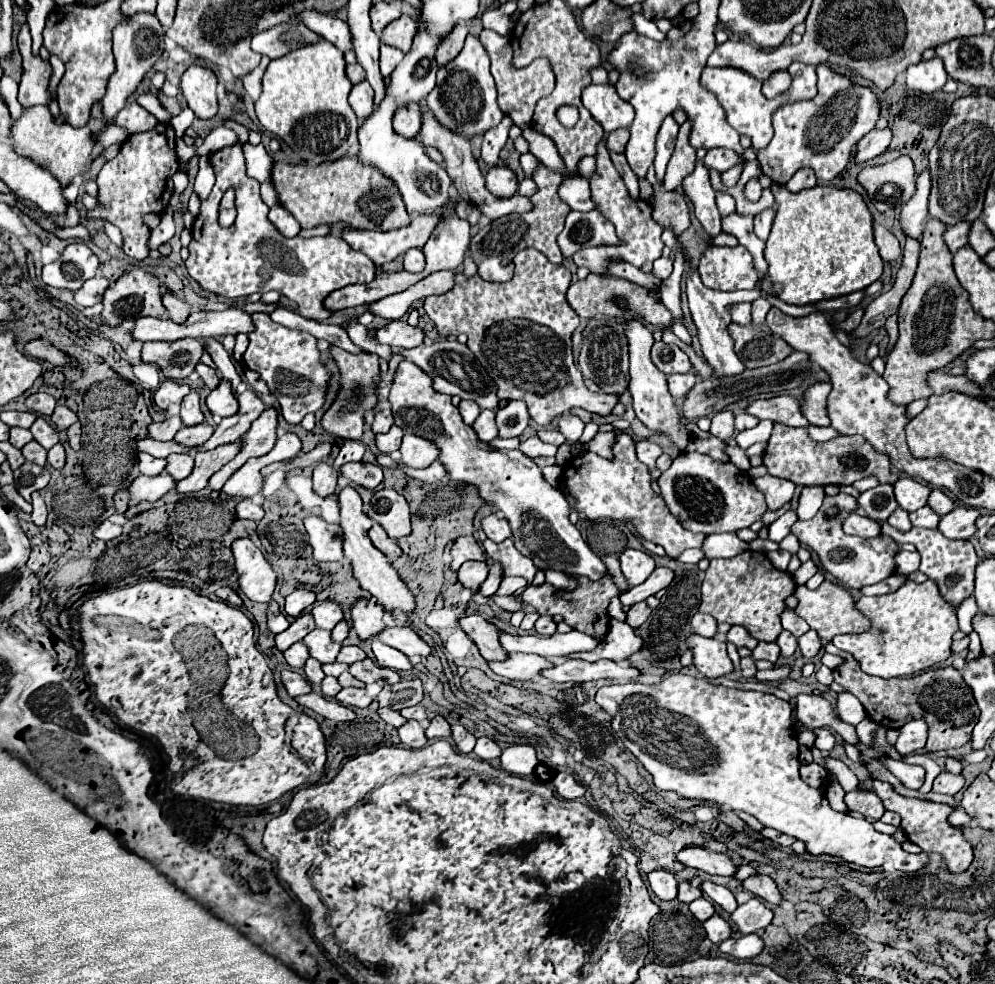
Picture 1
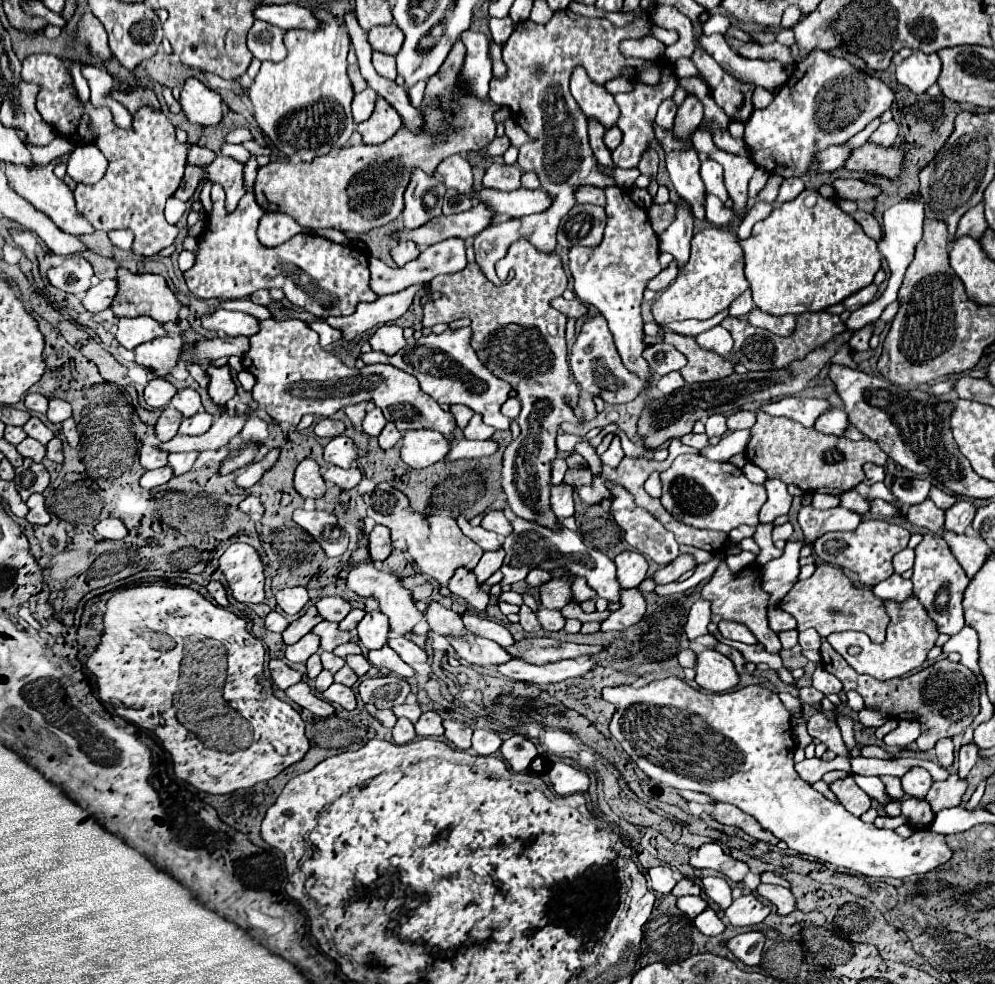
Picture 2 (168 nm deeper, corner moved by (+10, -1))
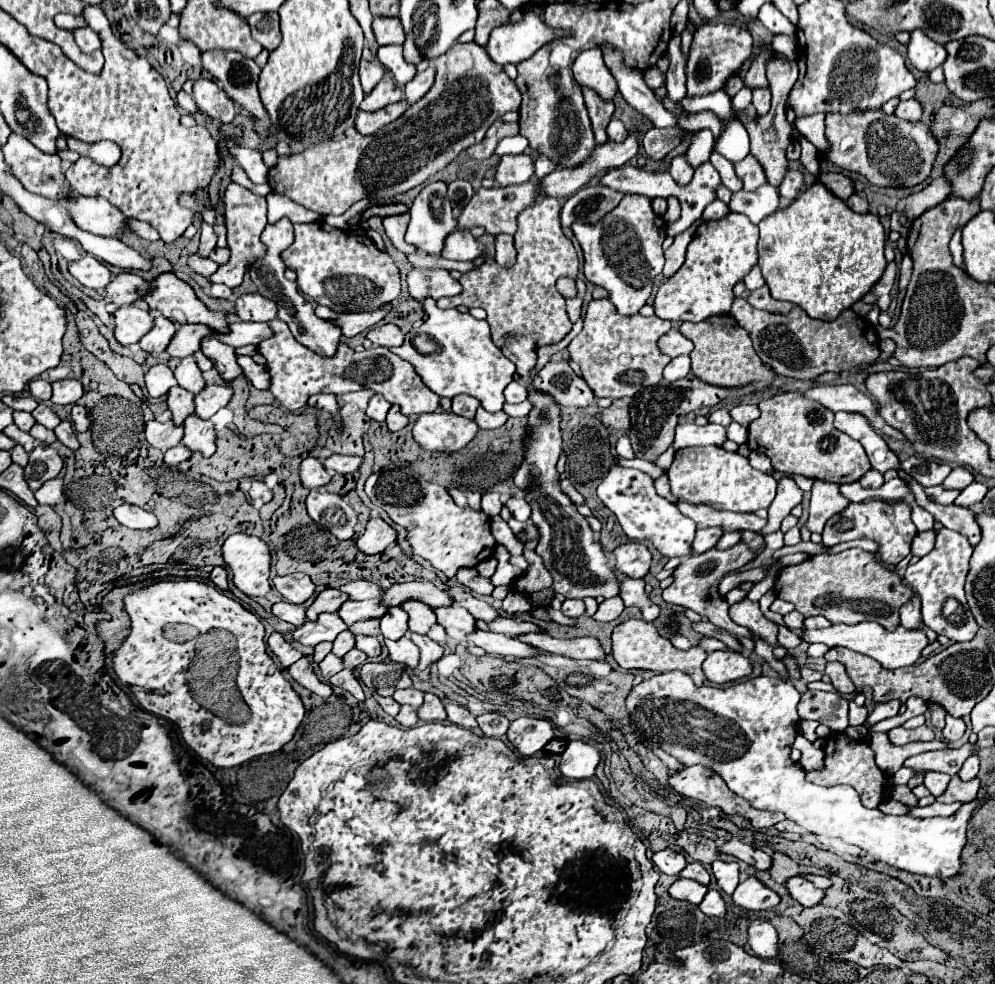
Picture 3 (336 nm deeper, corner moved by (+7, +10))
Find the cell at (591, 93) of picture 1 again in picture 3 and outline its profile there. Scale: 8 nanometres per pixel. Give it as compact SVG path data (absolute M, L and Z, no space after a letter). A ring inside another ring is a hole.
M591 48L581 52L573 62L573 76L583 88L591 88L605 102L611 102L617 96L617 82L611 70L603 62L603 52Z

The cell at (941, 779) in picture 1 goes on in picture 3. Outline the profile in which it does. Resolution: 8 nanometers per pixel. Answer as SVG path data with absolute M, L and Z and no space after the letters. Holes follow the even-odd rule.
M953 776L945 788L945 792L941 796L937 796L937 802L943 804L951 804L951 802L971 802L977 798L977 790L979 790L979 778L967 780L963 782L959 776Z

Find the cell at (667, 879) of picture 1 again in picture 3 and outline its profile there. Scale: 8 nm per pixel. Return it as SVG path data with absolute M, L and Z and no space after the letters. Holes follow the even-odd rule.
M673 850L655 852L653 854L653 864L667 876L677 876L687 866L685 856L679 854L679 852L673 852Z

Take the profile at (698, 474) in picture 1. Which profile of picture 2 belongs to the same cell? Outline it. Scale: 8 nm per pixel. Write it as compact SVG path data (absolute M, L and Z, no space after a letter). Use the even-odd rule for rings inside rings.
M678 455L660 477L662 505L686 525L726 533L738 525L758 525L758 511L766 501L766 489L750 483L732 463L716 463L700 455Z

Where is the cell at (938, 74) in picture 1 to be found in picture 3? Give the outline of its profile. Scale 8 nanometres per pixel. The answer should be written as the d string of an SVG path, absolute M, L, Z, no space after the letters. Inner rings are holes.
M915 30L911 34L911 42L907 46L907 58L911 62L911 66L915 66L919 72L931 72L933 68L941 66L947 58L947 50L937 44L931 42L931 38L927 38L923 34L923 30Z

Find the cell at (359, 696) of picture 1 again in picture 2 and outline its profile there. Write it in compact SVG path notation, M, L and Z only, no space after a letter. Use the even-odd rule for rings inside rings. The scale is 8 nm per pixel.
M334 683L332 687L328 687L322 695L324 695L324 699L326 699L328 703L338 703L338 705L342 705L342 707L344 707L344 709L348 709L348 711L356 707L354 691L352 691L350 687L340 685L340 683Z

